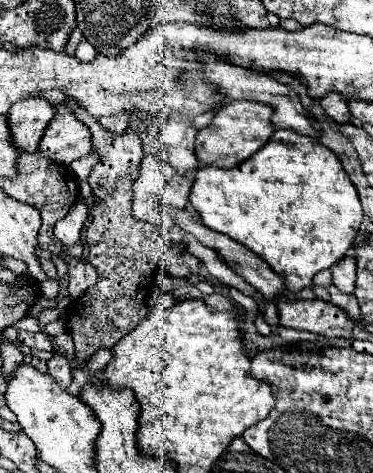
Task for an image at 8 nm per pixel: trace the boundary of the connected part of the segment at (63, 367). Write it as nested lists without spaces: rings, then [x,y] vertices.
[[[56,352],[56,354],[48,360],[48,372],[50,372],[50,376],[52,376],[60,386],[64,386],[64,388],[70,386],[70,382],[72,382],[70,362],[68,362],[68,358],[64,358],[62,354]]]

